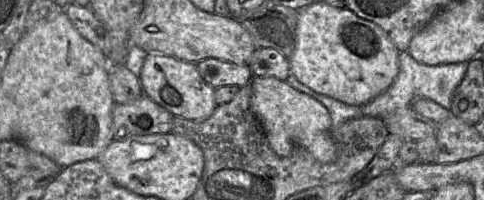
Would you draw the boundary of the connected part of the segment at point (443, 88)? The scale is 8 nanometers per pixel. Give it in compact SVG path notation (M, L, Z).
M400 52L399 71L393 83L384 92L363 105L349 105L329 96L319 94L302 84L292 74L286 79L286 82L294 89L313 97L323 104L330 113L332 126L336 126L350 119L365 116L384 119L397 109L411 106L412 102L418 97L431 99L443 108L449 110L453 93L466 73L467 64L468 62L436 66L425 65L417 62L408 52Z

